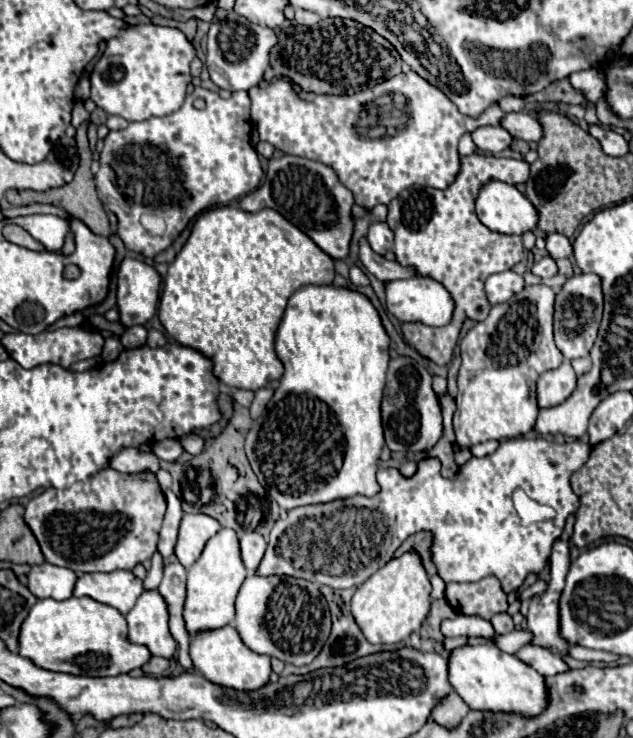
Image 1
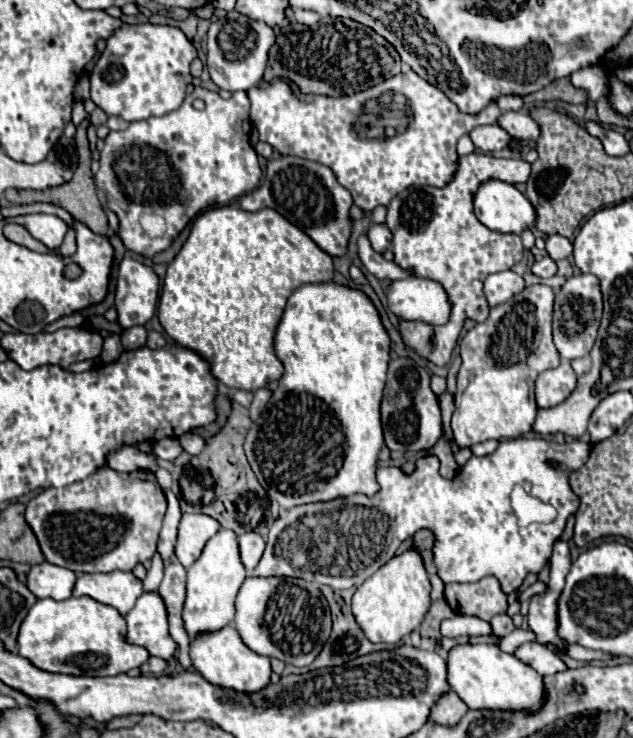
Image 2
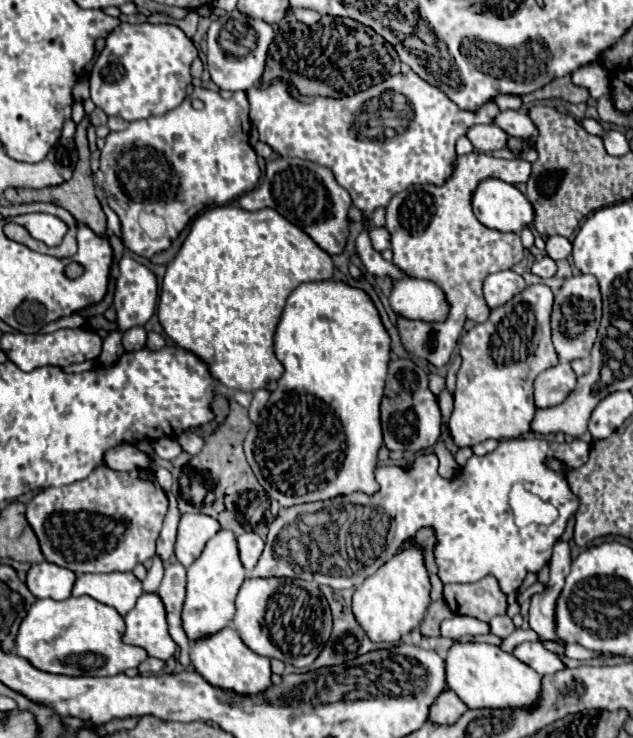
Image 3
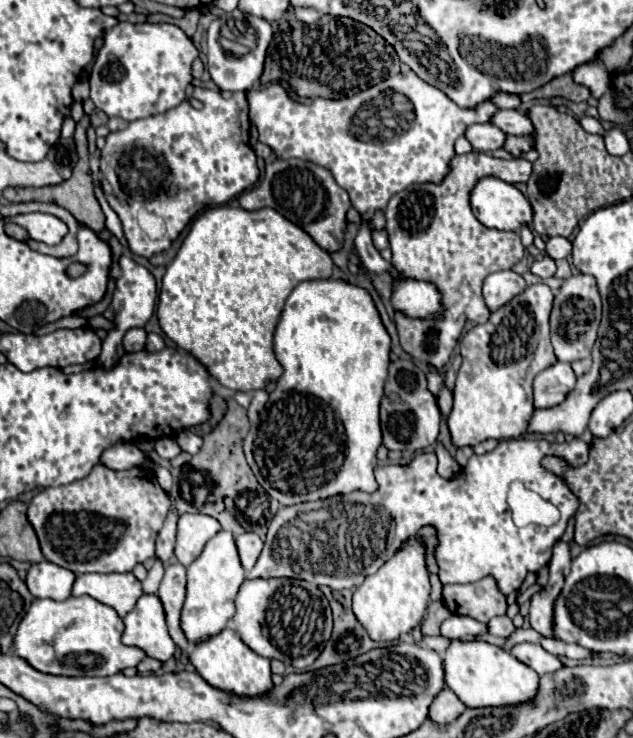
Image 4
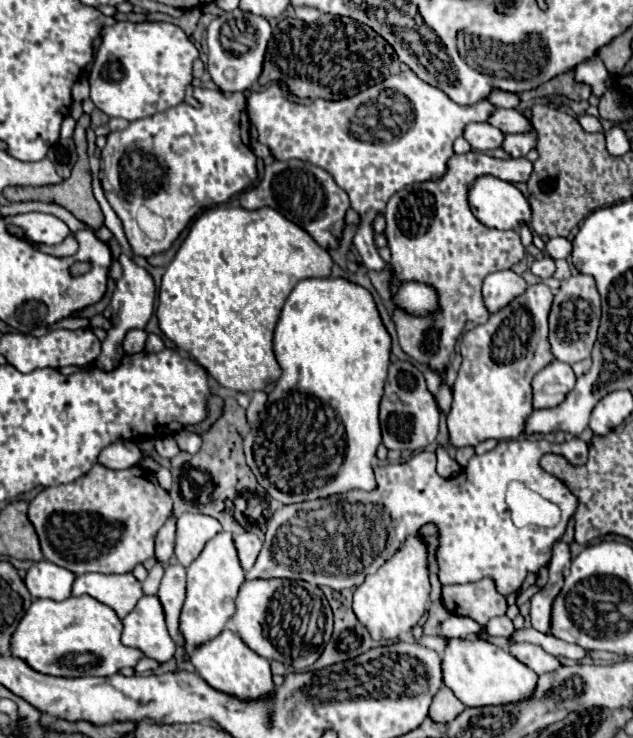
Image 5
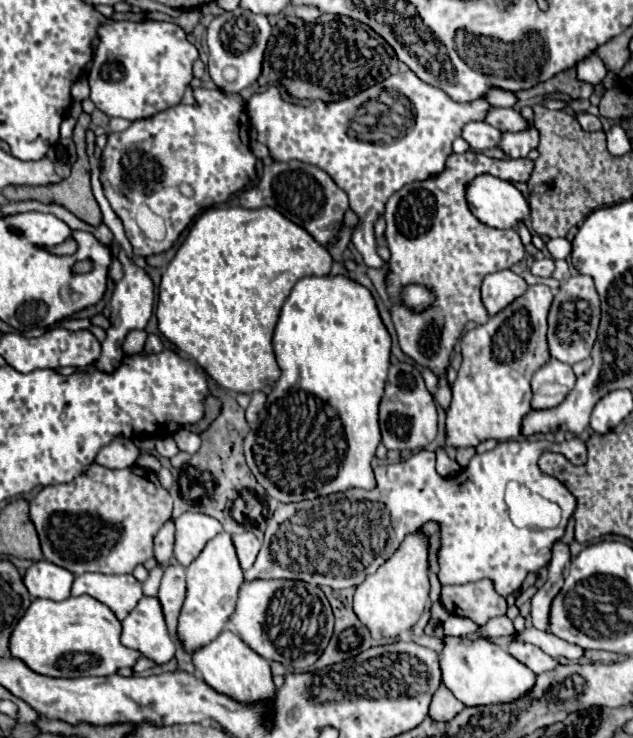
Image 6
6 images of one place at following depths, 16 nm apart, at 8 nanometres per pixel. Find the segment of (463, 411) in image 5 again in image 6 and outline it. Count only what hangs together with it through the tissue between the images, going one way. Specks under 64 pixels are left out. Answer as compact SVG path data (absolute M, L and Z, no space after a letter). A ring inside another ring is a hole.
M544 284L528 286L528 290L518 296L512 304L508 304L498 314L490 316L490 320L482 326L476 326L474 330L466 332L462 338L462 366L458 370L458 378L452 386L452 404L446 412L446 432L448 432L448 446L454 448L466 448L466 446L478 446L480 442L494 438L494 440L514 440L522 434L522 420L532 412L530 400L530 380L536 370L540 370L548 360L552 360L552 354L548 350L548 310L552 304L552 292Z

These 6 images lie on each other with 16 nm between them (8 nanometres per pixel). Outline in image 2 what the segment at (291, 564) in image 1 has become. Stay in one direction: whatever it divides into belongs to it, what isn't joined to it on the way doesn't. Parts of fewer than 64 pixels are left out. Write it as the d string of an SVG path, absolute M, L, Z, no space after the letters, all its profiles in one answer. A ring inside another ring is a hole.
M514 438L502 440L500 446L488 456L472 456L452 480L440 476L436 456L420 458L416 462L414 474L410 476L406 476L400 468L378 468L376 476L380 492L372 498L348 496L324 504L306 504L282 510L280 518L274 522L270 530L266 552L252 574L304 578L310 582L326 584L330 588L360 586L370 574L374 574L394 556L398 546L408 536L416 534L422 528L428 528L434 532L434 564L440 572L440 578L446 584L478 582L484 576L496 576L500 580L502 590L510 594L520 588L528 572L538 574L546 566L552 554L552 544L560 538L566 518L578 510L580 502L568 484L568 476L588 460L588 454L590 444L582 440L558 444L542 438Z

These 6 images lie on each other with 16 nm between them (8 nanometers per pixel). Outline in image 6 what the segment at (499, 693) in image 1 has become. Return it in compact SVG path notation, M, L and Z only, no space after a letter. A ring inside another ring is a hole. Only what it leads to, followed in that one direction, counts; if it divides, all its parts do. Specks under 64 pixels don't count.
M444 636L444 644L444 652L440 654L442 682L464 706L514 702L528 696L536 684L536 674L528 666L524 666L512 654L488 642L486 638L466 640Z

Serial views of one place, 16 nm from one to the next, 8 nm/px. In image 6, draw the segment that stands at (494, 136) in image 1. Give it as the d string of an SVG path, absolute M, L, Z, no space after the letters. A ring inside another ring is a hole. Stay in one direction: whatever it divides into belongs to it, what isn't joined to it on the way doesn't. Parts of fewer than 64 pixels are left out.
M470 122L464 126L462 138L470 144L472 150L482 152L488 148L496 148L502 140L502 132L498 128L492 128L486 122Z

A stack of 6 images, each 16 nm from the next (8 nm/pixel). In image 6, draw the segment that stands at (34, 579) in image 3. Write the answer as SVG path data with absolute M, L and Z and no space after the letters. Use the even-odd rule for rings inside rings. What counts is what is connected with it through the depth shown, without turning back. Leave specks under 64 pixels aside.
M48 560L34 562L24 576L28 592L34 598L48 598L48 600L66 600L70 596L72 582L74 582L72 572Z

